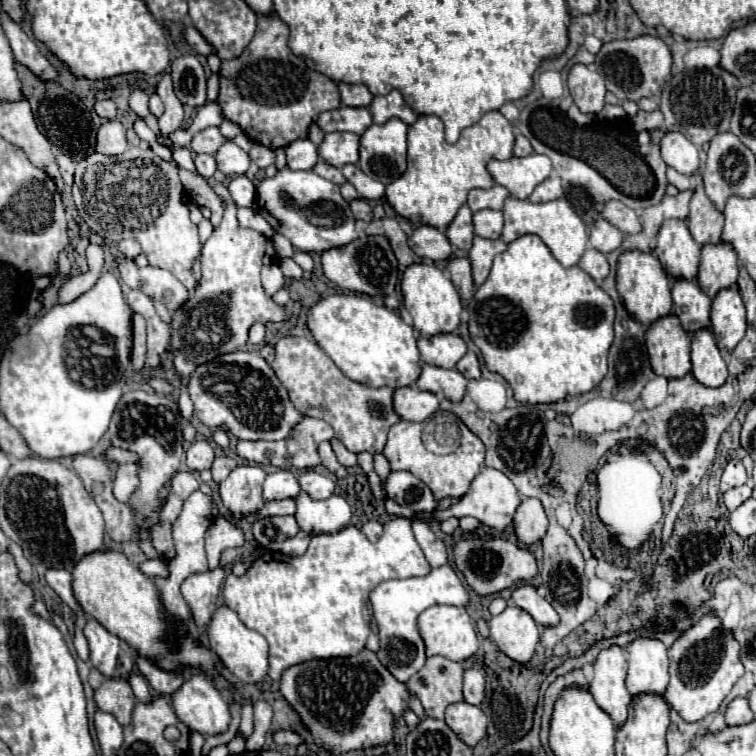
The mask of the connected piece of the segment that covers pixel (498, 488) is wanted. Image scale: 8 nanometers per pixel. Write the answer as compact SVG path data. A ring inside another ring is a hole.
M484 467L478 477L474 477L468 493L456 503L456 505L450 505L448 509L442 509L442 511L430 511L430 513L416 513L412 511L410 507L402 507L398 503L394 503L392 499L386 499L386 513L388 515L398 515L398 517L408 517L408 519L428 519L428 521L446 521L448 517L456 517L456 519L462 519L466 515L470 517L476 517L480 523L488 525L488 527L494 527L498 531L506 529L512 519L514 519L514 513L516 513L516 507L522 503L514 483L498 469L490 469L490 467Z

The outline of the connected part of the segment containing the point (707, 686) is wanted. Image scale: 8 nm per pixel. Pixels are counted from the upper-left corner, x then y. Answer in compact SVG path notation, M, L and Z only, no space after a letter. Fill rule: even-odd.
M714 615L702 617L692 629L680 635L676 643L668 649L670 659L670 683L664 693L666 703L674 709L686 723L704 719L706 715L718 711L724 697L732 691L734 683L742 677L744 667L738 655L738 641L732 633L720 625L720 619Z

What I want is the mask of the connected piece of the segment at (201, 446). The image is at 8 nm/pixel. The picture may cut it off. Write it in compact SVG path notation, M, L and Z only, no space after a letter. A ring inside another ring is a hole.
M206 439L192 443L192 447L186 451L186 465L192 471L210 469L212 461L214 461L214 449L210 447L210 443Z

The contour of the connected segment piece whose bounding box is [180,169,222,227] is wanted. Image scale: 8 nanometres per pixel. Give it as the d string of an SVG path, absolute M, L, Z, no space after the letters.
M180 169L180 181L182 181L184 189L192 195L192 199L196 201L198 206L207 207L212 211L210 221L212 221L214 227L218 227L220 221L222 221L222 217L220 217L222 215L222 207L220 207L220 201L216 197L216 193L208 187L208 183L200 175L184 171L184 169Z

